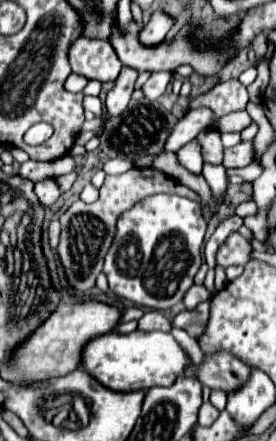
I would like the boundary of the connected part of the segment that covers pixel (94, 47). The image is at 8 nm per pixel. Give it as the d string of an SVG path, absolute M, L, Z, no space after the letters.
M81 36L71 46L69 62L75 74L99 82L113 82L123 66L109 40L95 40L85 36Z

